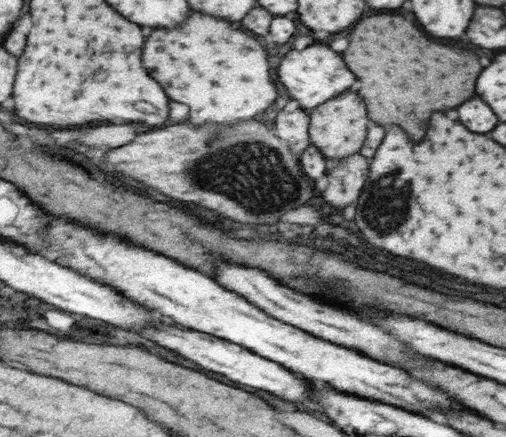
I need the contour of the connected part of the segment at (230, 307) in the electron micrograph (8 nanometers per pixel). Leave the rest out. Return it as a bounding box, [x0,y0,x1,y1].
[52,216,476,416]

